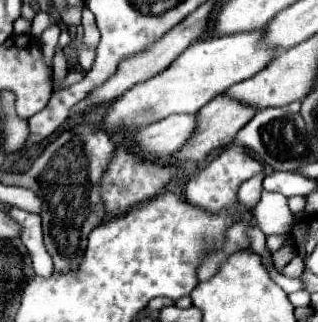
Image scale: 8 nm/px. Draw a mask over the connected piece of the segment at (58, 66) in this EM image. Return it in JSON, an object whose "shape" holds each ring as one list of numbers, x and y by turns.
{"shape":[[55,50,55,68,53,68,53,86,55,86,55,92,61,90,61,82,65,80,67,76,67,60,63,56,63,50]]}

